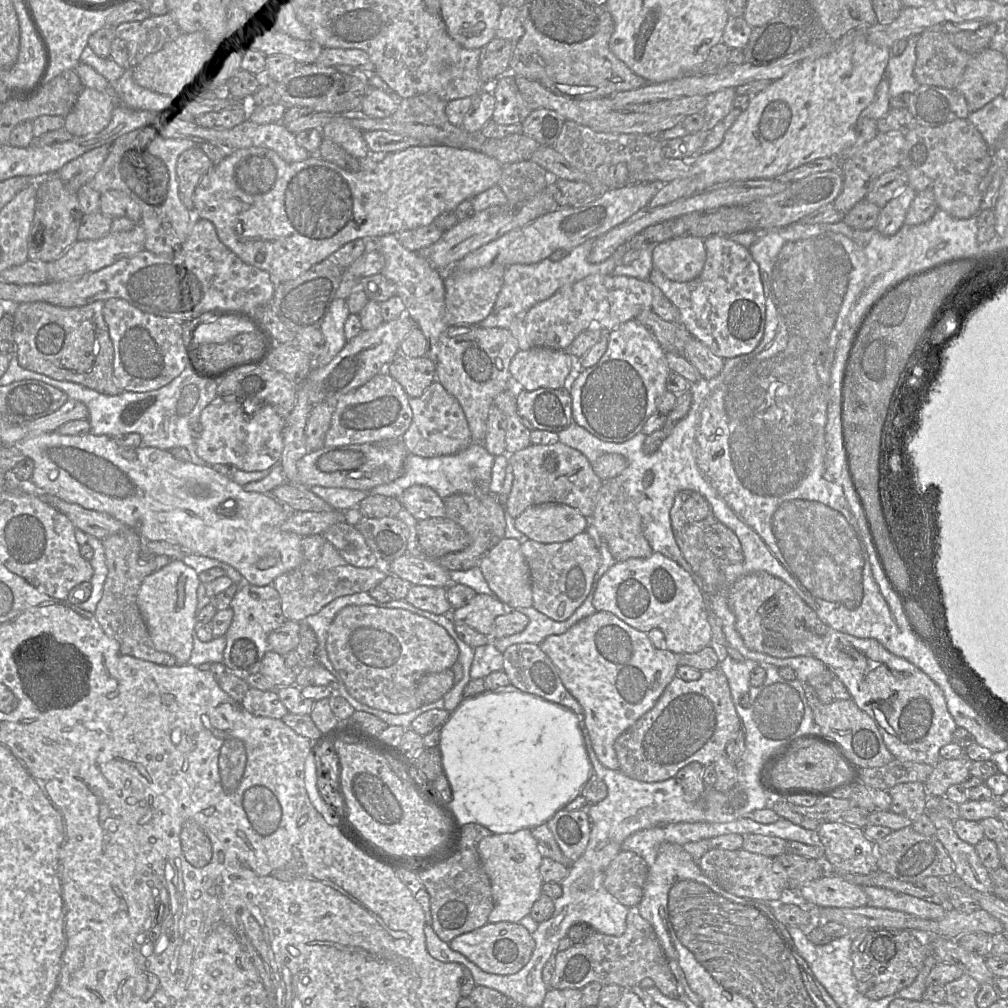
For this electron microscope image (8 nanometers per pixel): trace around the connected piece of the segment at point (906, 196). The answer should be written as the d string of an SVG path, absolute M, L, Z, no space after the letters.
M907 185L882 208L876 225L876 229L882 235L895 235L904 226L908 210L916 194L917 192Z

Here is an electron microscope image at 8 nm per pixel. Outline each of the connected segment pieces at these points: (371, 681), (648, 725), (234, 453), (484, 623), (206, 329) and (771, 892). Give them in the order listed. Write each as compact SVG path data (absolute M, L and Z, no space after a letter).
M349 605L339 611L328 629L326 649L333 667L354 698L372 708L393 714L420 708L417 684L421 677L451 668L459 657L458 645L441 625L405 609L372 605Z
M716 667L703 671L701 677L694 681L675 676L655 705L615 740L614 749L619 770L626 776L642 782L660 782L674 778L680 769L692 762L713 765L719 756L725 754L728 742L739 732L743 732L742 722L735 709L728 680Z
M216 396L199 415L202 434L196 440L196 453L208 465L230 464L246 472L263 471L279 464L283 451L282 419L273 407L266 403L257 405L255 411L245 411L244 406L251 408L250 401L226 401Z
M476 594L465 606L453 609L450 617L454 624L463 624L491 637L494 620L509 610L497 597Z
M224 317L200 326L195 334L194 343L225 343L235 336L252 329L252 325L243 319Z
M710 848L698 861L702 873L722 890L742 898L771 902L790 893L784 868L772 857L744 849L721 850Z

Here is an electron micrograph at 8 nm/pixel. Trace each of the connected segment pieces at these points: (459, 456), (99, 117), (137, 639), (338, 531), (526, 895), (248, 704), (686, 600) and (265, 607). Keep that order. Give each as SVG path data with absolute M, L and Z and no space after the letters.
M471 443L464 450L453 454L432 458L423 458L409 453L404 469L396 480L374 487L369 494L385 495L399 498L405 489L413 485L428 486L445 499L452 494L485 495L489 492L492 467L495 457L487 452L482 444Z
M84 88L78 95L72 110L65 116L65 129L74 137L97 134L104 130L111 121L117 103L112 95L95 89Z
M132 529L102 539L108 574L104 582L102 598L97 604L94 615L103 631L118 641L121 654L171 667L176 665L176 659L154 648L147 625L137 605L137 595L143 580L169 564L172 559L165 555L157 555L149 561L141 560L139 555L144 542L143 538Z
M342 521L329 527L322 535L353 566L368 568L380 564L355 525Z
M530 829L484 837L477 845L481 865L490 879L494 907L488 916L489 923L519 923L530 914L533 904L542 895L543 880L540 865L543 856Z
M250 687L240 704L255 716L281 719L289 712L280 700L277 690Z
M661 553L615 562L599 579L593 606L596 611L613 613L638 631L660 630L666 649L676 655L696 653L712 639L702 591L686 570Z
M244 583L231 601L233 620L227 630L223 663L227 672L245 680L260 671L261 661L270 650L267 637L270 632L283 625L286 618L282 612L281 597L273 585L255 586Z

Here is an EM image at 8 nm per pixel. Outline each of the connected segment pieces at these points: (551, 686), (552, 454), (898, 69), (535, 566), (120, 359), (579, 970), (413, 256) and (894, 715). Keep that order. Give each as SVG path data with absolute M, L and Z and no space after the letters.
M519 643L509 646L505 652L503 652L503 670L507 674L512 686L522 692L537 695L551 703L565 706L579 717L580 723L580 719L582 719L584 715L582 706L565 688L556 667L542 651L540 645Z
M559 441L548 445L530 444L509 455L509 464L512 467L513 482L510 493L504 498L504 508L513 519L529 507L546 503L568 505L587 519L592 515L603 481L581 452Z
M919 36L908 38L905 51L899 56L891 56L887 65L889 79L889 96L896 97L902 93L914 93L921 86L914 76L916 64L916 46Z
M592 529L565 542L540 543L528 539L521 544L521 551L531 577L532 607L554 621L567 620L588 596L601 563Z
M120 298L104 302L103 318L114 349L113 375L121 391L143 393L160 389L186 368L181 322L143 312Z
M633 906L628 910L623 935L611 936L595 932L583 942L558 951L555 954L550 989L582 989L591 982L598 982L602 986L615 984L623 989L630 989L646 978L653 980L655 987L666 997L679 997L677 979L669 967L653 927L640 915L638 906Z
M394 234L378 238L378 251L385 260L380 273L395 285L397 295L406 307L406 314L416 323L426 338L426 356L436 364L439 337L448 327L445 323L445 288L442 273L434 269L418 252L404 248Z
M768 573L745 575L727 585L727 599L735 617L736 631L748 649L776 658L810 656L822 661L844 684L856 705L875 722L895 759L929 765L935 765L940 760L940 749L952 742L957 726L947 709L942 690L923 671L890 653L873 638L857 638L832 629L787 583Z

